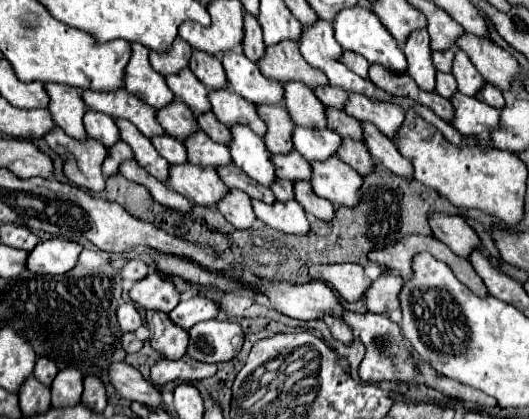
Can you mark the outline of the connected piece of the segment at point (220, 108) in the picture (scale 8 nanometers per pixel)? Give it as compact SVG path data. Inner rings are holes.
M229 87L209 91L209 101L215 117L227 127L241 123L241 125L249 125L259 137L265 135L265 123L259 119L253 103L249 103L247 99L241 99L239 95L233 95Z

